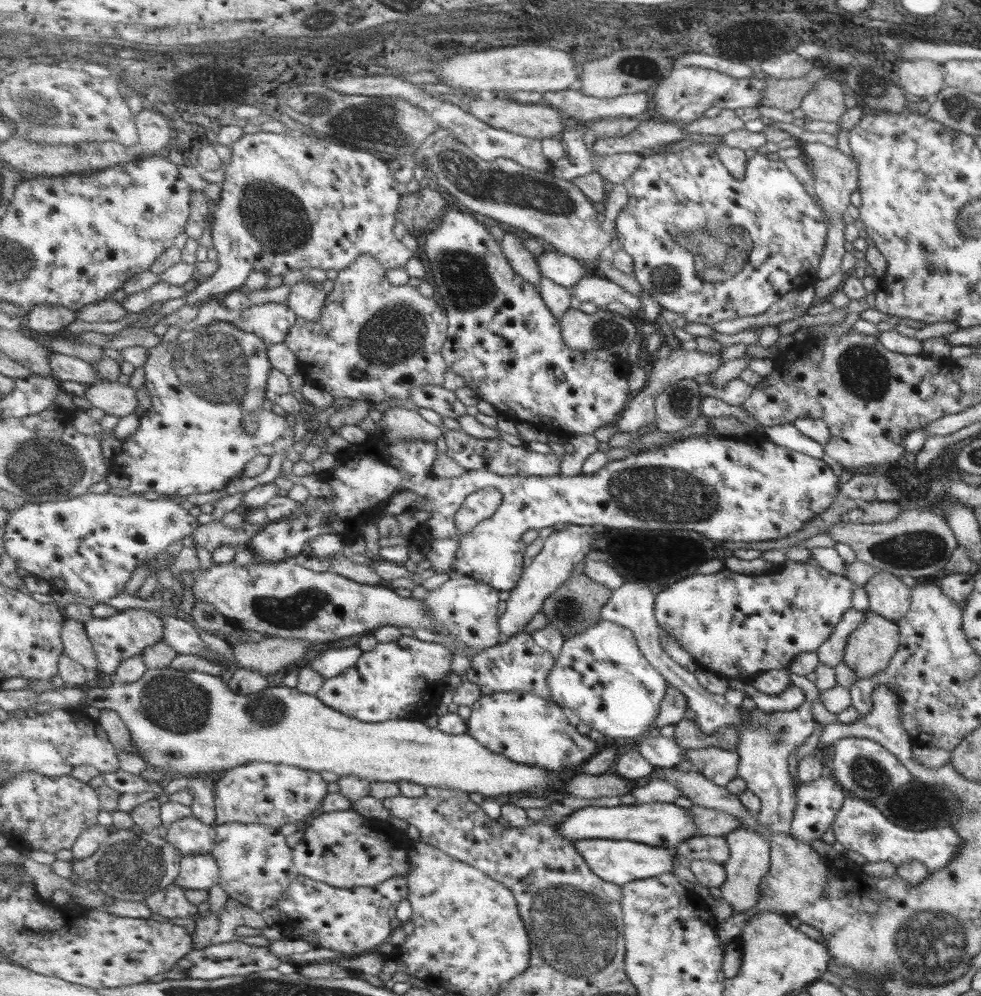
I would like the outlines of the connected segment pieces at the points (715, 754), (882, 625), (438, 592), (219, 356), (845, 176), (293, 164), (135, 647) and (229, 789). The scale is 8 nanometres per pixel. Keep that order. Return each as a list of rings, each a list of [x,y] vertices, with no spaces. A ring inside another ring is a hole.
[[[709,747],[700,748],[696,754],[698,754],[696,770],[713,784],[726,787],[738,776],[739,755],[736,750]]]
[[[869,609],[864,611],[864,621],[860,626],[854,628],[848,636],[843,660],[854,670],[858,676],[857,680],[872,678],[874,674],[886,670],[892,655],[898,650],[897,646],[900,640],[898,629],[899,626],[895,621],[888,620]]]
[[[459,576],[450,578],[438,589],[432,590],[423,599],[428,604],[428,612],[434,618],[436,627],[434,632],[451,636],[456,640],[456,647],[452,648],[454,655],[459,654],[473,659],[478,653],[481,653],[487,648],[498,646],[500,644],[500,622],[498,618],[498,606],[500,606],[500,592],[498,588],[490,586],[487,582],[476,580],[476,578],[466,576]]]
[[[214,322],[210,326],[202,326],[196,330],[188,330],[179,328],[179,326],[168,326],[167,331],[163,335],[164,341],[156,348],[149,348],[150,356],[148,362],[144,366],[147,375],[147,384],[153,408],[142,414],[142,425],[140,429],[132,437],[127,438],[123,442],[123,452],[115,454],[113,463],[115,470],[126,476],[131,480],[129,493],[142,494],[144,492],[157,492],[161,496],[190,496],[190,494],[204,494],[207,492],[214,492],[217,490],[224,490],[231,488],[231,481],[244,475],[248,462],[256,459],[260,455],[274,456],[274,454],[286,452],[294,446],[294,428],[288,424],[288,418],[273,413],[271,410],[264,408],[264,400],[266,400],[266,392],[269,390],[269,381],[271,379],[271,371],[273,370],[272,360],[270,355],[270,344],[268,344],[260,335],[254,334],[252,331],[247,331],[236,326],[232,322]],[[254,416],[258,420],[258,429],[256,433],[248,433],[246,425],[244,425],[244,418]]]
[[[806,143],[803,152],[806,154],[806,162],[812,162],[812,174],[816,196],[824,207],[825,222],[827,226],[827,238],[824,244],[824,253],[818,264],[817,279],[825,280],[840,271],[842,258],[845,254],[843,214],[850,204],[852,192],[857,190],[859,179],[858,163],[852,157],[842,153],[836,147],[830,147],[824,143]]]
[[[273,120],[266,121],[261,125],[262,131],[258,133],[246,133],[244,137],[233,139],[230,147],[233,151],[233,157],[231,161],[226,164],[225,168],[225,180],[222,183],[222,200],[219,202],[218,209],[215,212],[215,221],[213,222],[213,245],[214,249],[219,254],[219,262],[221,268],[217,274],[210,277],[209,280],[188,294],[188,304],[193,306],[202,306],[206,302],[209,302],[212,298],[223,298],[225,295],[232,293],[236,290],[245,290],[246,282],[250,278],[250,274],[254,271],[261,271],[266,275],[281,276],[288,274],[290,270],[304,270],[304,268],[337,270],[342,271],[348,269],[350,266],[355,265],[361,257],[372,256],[379,260],[388,271],[398,268],[406,269],[408,262],[412,258],[416,257],[416,253],[409,250],[406,244],[396,236],[394,232],[394,226],[399,221],[400,207],[403,206],[404,191],[402,190],[402,183],[396,178],[394,172],[388,162],[382,160],[379,154],[375,154],[371,151],[358,150],[356,148],[348,148],[348,145],[336,144],[330,139],[320,138],[316,134],[312,134],[312,131],[305,130],[303,132],[294,132],[286,130],[284,123]]]
[[[128,609],[106,618],[94,617],[88,621],[86,630],[102,661],[98,678],[100,686],[110,687],[115,682],[116,671],[124,659],[142,655],[149,646],[164,640],[166,624],[162,614],[148,609]]]
[[[254,762],[227,770],[217,782],[216,825],[264,823],[281,830],[286,824],[307,820],[310,813],[322,807],[329,794],[328,784],[319,772],[284,764]]]

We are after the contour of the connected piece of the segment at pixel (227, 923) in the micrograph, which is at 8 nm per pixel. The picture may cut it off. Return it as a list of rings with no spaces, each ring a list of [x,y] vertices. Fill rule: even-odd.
[[[229,897],[220,917],[222,917],[222,926],[220,932],[214,936],[214,945],[238,940],[236,928],[240,926],[251,926],[260,930],[268,927],[263,913],[256,912],[256,909],[234,897]]]

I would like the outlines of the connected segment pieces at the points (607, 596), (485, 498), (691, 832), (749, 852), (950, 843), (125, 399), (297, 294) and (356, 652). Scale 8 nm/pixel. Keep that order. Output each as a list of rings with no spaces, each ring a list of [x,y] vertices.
[[[585,573],[572,575],[562,589],[548,597],[547,606],[542,610],[541,616],[547,619],[547,623],[559,627],[563,633],[574,636],[603,621],[602,612],[614,593],[612,587],[591,579]]]
[[[493,487],[472,494],[457,514],[459,530],[462,533],[472,533],[478,524],[492,518],[498,512],[503,500],[504,493]]]
[[[654,803],[634,806],[588,806],[562,818],[559,824],[560,834],[570,842],[592,840],[592,838],[636,841],[657,847],[668,847],[674,851],[692,837],[700,836],[699,823],[694,820],[688,808],[676,806],[674,803]]]
[[[736,828],[736,830],[724,834],[727,846],[729,848],[728,861],[723,865],[726,872],[727,880],[719,886],[722,892],[722,898],[726,899],[734,913],[742,914],[742,912],[752,908],[760,899],[760,881],[767,875],[770,862],[769,851],[770,844],[766,842],[766,838],[762,838],[746,828]]]
[[[857,797],[843,799],[842,807],[832,823],[832,830],[836,840],[844,845],[845,852],[858,852],[868,863],[892,861],[897,867],[902,862],[915,860],[924,864],[930,874],[945,869],[962,845],[962,838],[948,824],[933,829],[906,830],[892,824],[878,808]]]
[[[102,381],[89,388],[86,397],[94,407],[108,415],[124,418],[139,412],[136,392],[130,383]]]
[[[303,280],[293,286],[289,306],[307,322],[319,322],[324,318],[329,294],[315,288],[314,283]]]
[[[360,647],[332,648],[320,653],[308,665],[320,670],[326,678],[336,678],[356,665],[362,656]]]

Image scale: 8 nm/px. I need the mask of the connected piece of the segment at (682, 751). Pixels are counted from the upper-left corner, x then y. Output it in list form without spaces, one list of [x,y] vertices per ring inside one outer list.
[[[646,736],[638,742],[641,754],[650,760],[654,767],[675,768],[684,764],[686,760],[686,748],[682,748],[675,738],[658,736],[651,738]]]

